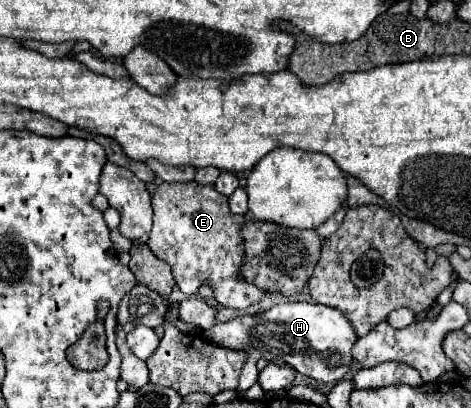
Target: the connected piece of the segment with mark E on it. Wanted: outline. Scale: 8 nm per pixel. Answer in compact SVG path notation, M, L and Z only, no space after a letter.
M160 184L158 190L152 194L152 208L154 208L154 226L150 230L148 248L164 262L172 266L174 280L186 296L196 296L202 284L208 284L214 292L214 300L232 310L246 310L248 306L260 302L268 296L266 290L258 288L256 284L244 280L240 276L242 264L246 262L244 240L240 236L242 226L250 220L250 216L238 216L228 210L228 198L216 192L214 186L200 186L200 184Z

